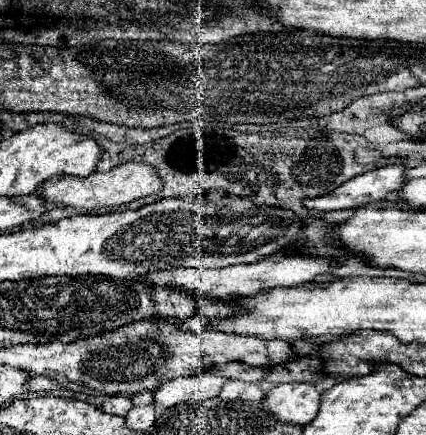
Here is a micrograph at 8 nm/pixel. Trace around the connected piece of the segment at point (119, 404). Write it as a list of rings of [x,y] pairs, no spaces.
[[[113,395],[113,397],[109,397],[109,399],[101,405],[101,409],[103,409],[105,413],[119,415],[119,417],[125,417],[131,407],[133,407],[131,399],[129,399],[129,397],[123,397],[123,395]]]

